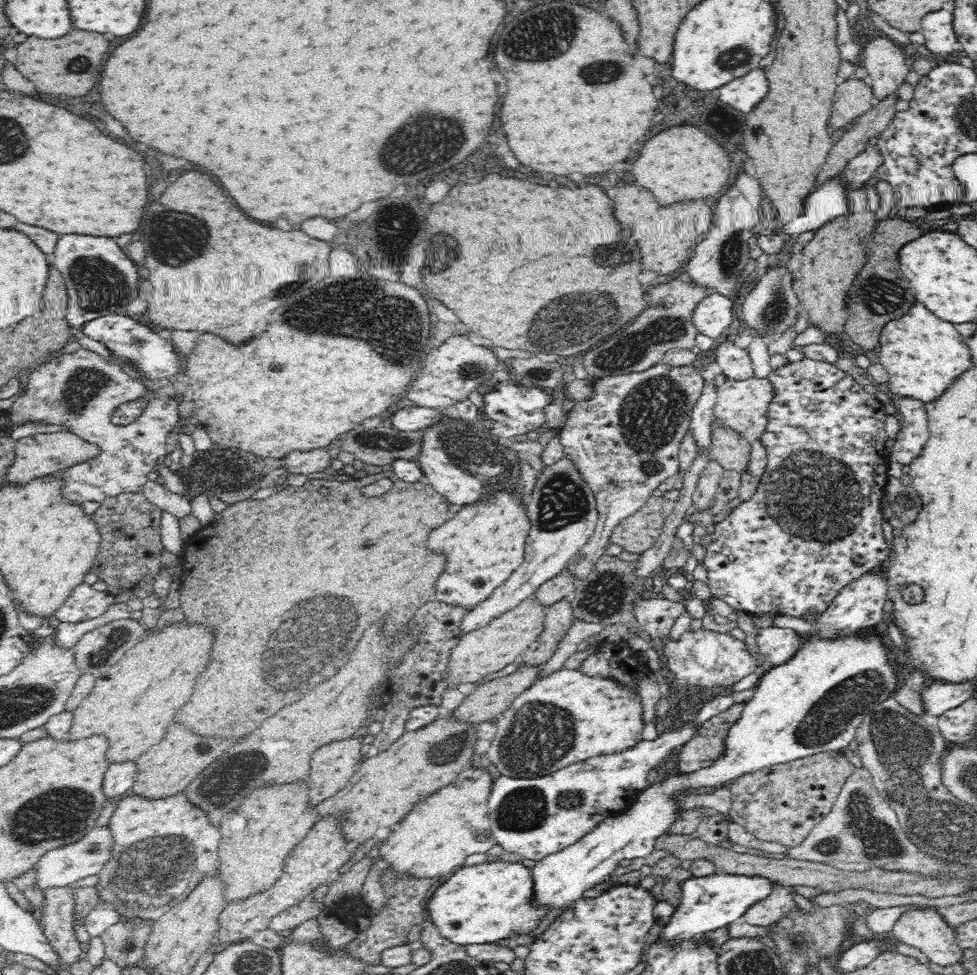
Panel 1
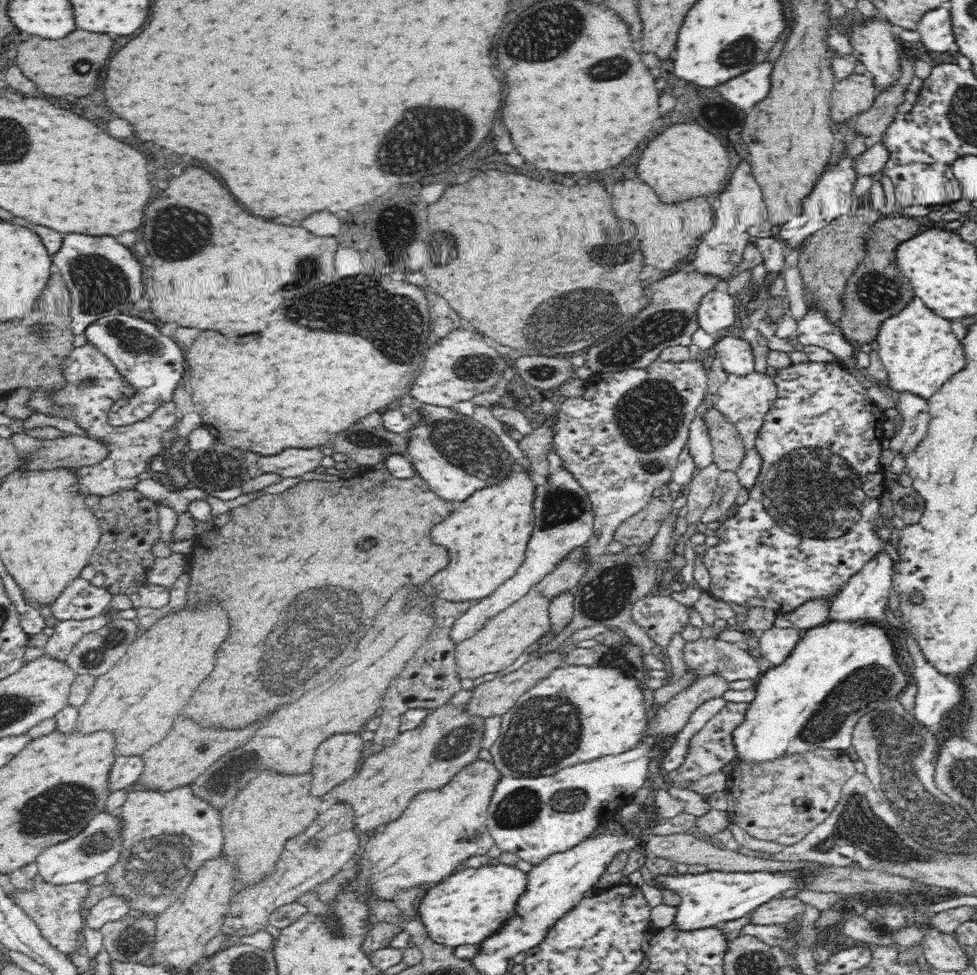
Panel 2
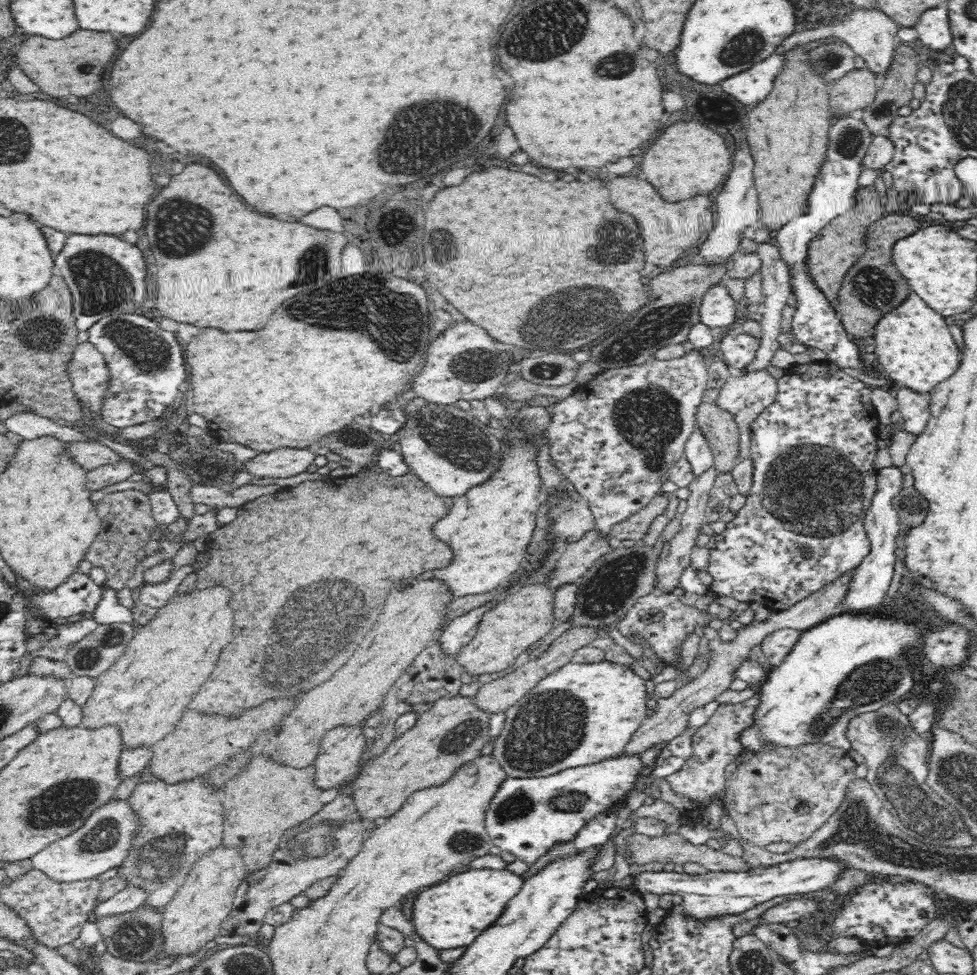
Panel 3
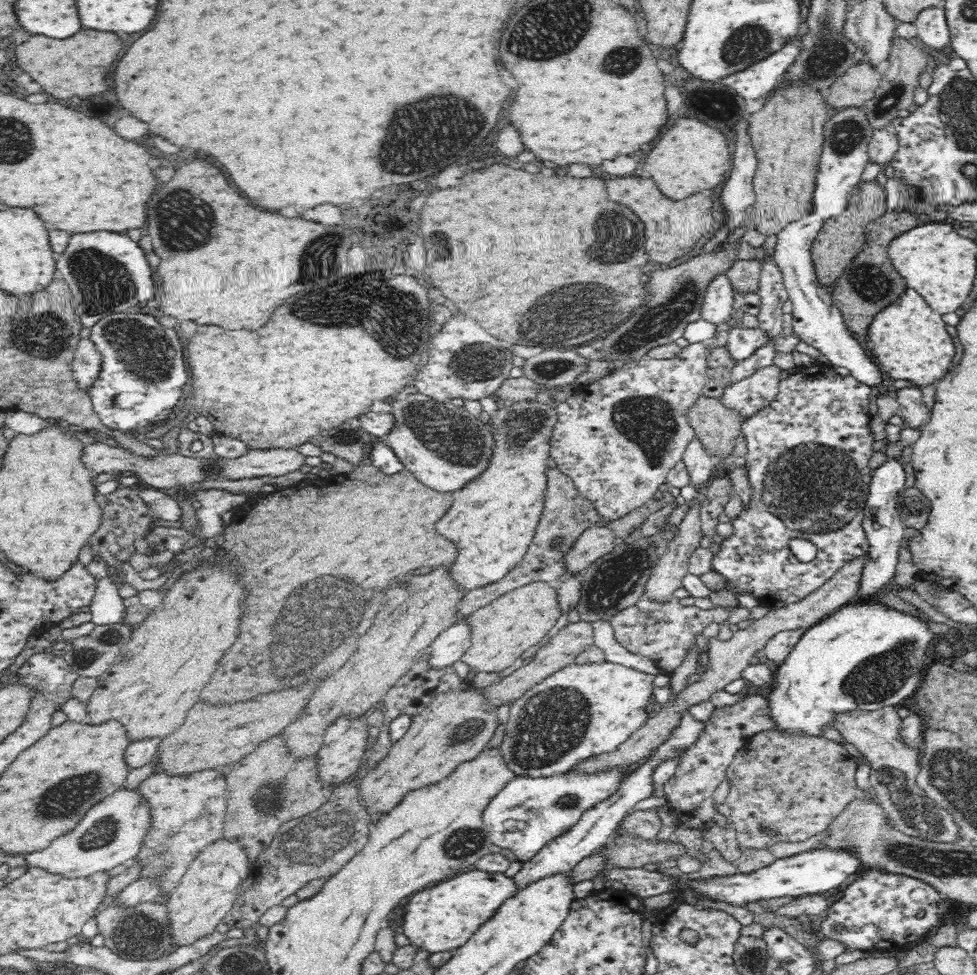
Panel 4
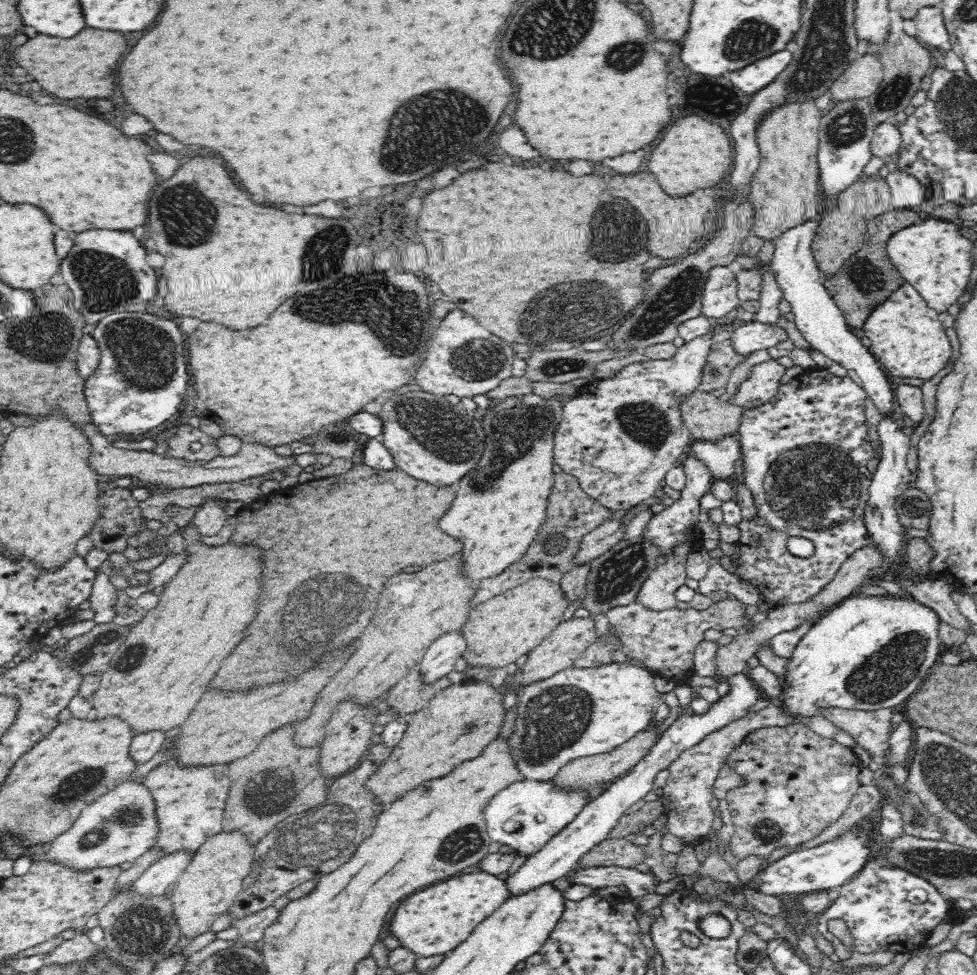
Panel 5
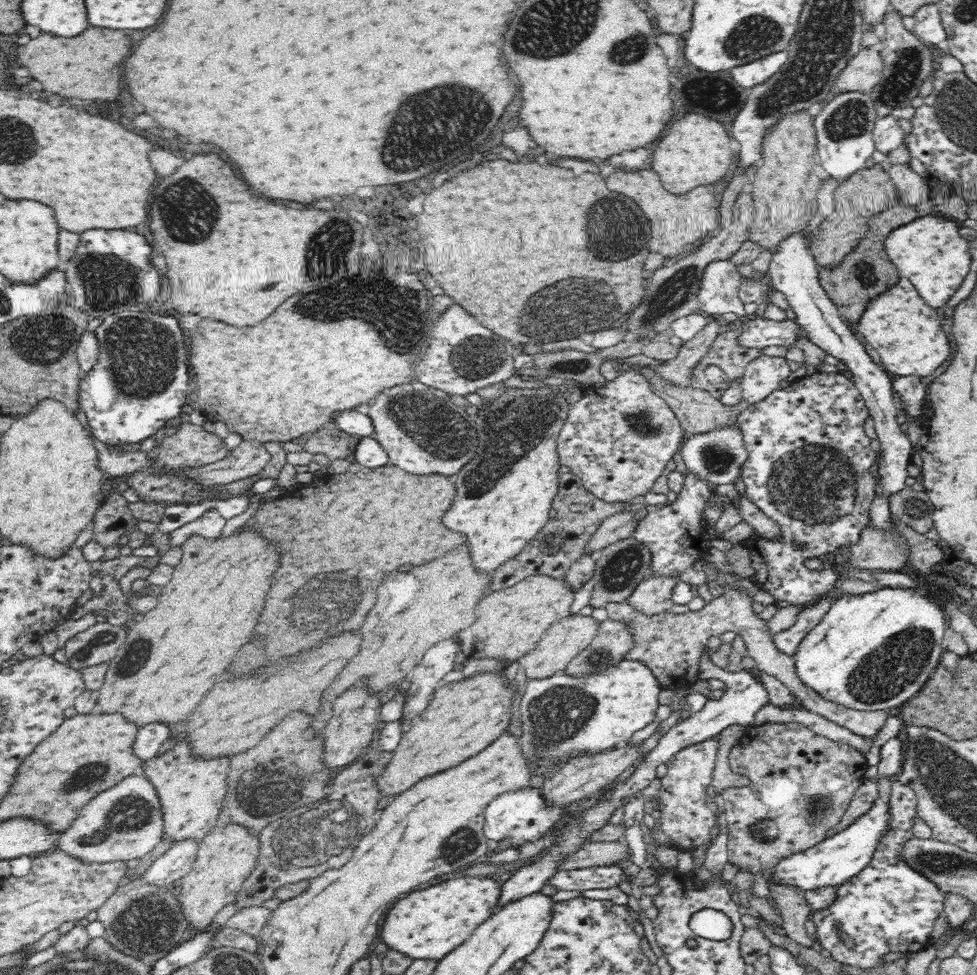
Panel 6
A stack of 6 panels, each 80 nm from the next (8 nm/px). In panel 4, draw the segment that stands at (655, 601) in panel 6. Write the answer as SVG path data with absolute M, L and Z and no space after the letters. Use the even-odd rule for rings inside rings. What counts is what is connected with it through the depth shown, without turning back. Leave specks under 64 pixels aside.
M700 498L690 500L687 505L686 512L679 522L677 533L671 537L668 542L668 548L664 554L659 556L658 562L653 566L651 576L646 584L646 592L644 597L652 597L656 602L662 602L669 599L673 592L682 587L682 579L689 573L689 560L693 552L700 548L700 540L702 536L702 514L704 507Z

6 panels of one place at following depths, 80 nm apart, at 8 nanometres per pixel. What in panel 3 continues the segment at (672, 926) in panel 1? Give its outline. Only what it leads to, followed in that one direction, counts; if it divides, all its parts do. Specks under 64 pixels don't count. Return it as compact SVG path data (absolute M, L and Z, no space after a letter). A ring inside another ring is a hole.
M805 859L783 863L778 866L760 867L747 872L706 871L702 874L678 872L646 872L633 869L635 878L633 889L641 895L654 893L656 895L677 894L682 897L681 916L691 918L695 922L709 922L716 918L728 917L738 919L738 914L748 912L774 897L792 894L808 894L824 891L840 871L847 868L836 861L824 859Z

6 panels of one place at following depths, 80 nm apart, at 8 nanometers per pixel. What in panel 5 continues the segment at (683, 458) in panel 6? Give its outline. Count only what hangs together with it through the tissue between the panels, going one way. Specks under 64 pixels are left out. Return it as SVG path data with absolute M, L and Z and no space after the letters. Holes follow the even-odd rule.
M726 436L716 444L703 440L694 441L689 450L694 451L708 465L714 481L732 481L736 459L742 457L740 439L737 436Z

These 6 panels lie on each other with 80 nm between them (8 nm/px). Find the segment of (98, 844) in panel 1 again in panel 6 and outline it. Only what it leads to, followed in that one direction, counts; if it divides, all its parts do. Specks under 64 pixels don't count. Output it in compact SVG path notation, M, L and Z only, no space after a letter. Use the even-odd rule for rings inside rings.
M134 775L88 802L78 818L60 835L56 849L84 865L128 863L154 850L162 841L163 832L161 807L154 787L144 776Z

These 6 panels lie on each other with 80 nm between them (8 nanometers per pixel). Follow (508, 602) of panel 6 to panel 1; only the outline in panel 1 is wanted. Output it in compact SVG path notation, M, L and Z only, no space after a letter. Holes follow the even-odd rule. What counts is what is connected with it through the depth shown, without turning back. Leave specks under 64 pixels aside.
M526 598L516 608L508 610L486 626L464 632L448 653L448 662L445 662L445 670L441 674L442 680L452 686L475 684L492 672L504 670L505 666L518 660L521 653L536 642L543 629L544 613L545 608L536 599Z

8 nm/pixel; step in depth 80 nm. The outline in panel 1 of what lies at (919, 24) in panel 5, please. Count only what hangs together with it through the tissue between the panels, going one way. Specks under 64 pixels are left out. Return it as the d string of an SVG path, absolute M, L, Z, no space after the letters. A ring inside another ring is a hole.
M946 10L926 14L921 22L921 33L925 38L926 50L934 54L952 54L960 48L956 48L958 38L954 34L952 14Z

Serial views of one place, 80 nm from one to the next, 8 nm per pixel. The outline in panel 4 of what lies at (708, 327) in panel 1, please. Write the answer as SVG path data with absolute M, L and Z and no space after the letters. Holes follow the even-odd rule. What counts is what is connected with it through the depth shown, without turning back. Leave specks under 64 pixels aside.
M725 274L716 277L705 292L701 318L712 324L724 324L734 312L733 285Z

